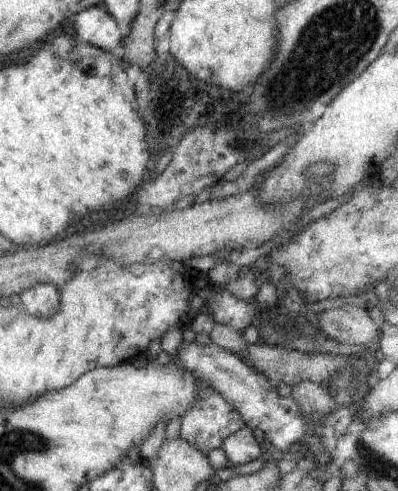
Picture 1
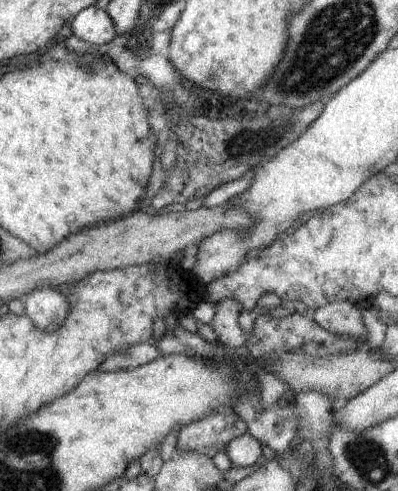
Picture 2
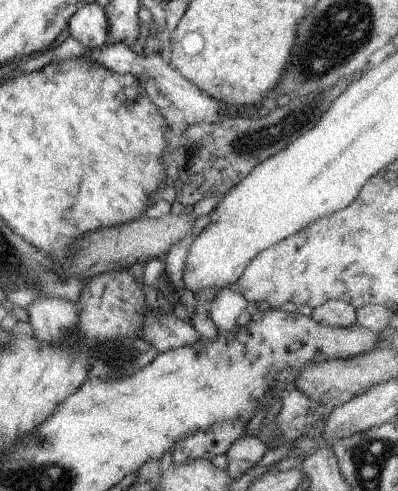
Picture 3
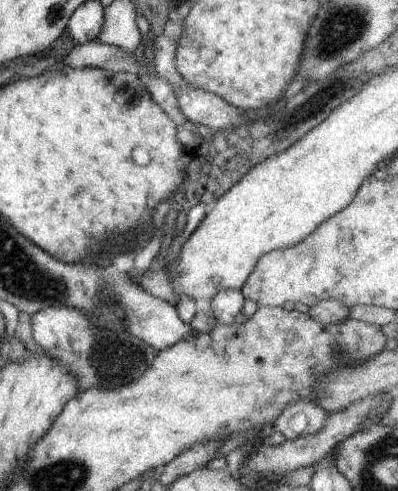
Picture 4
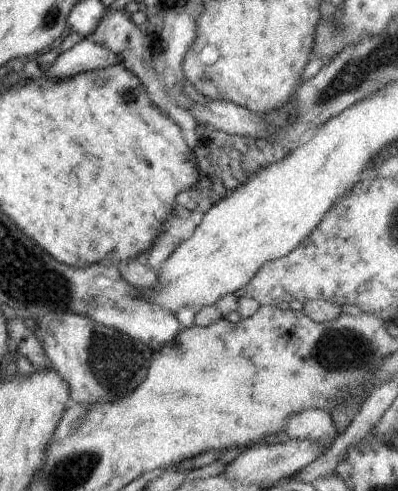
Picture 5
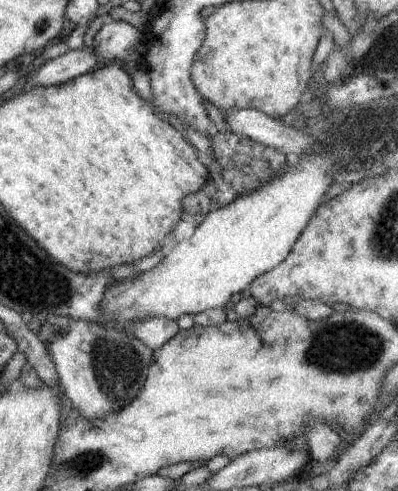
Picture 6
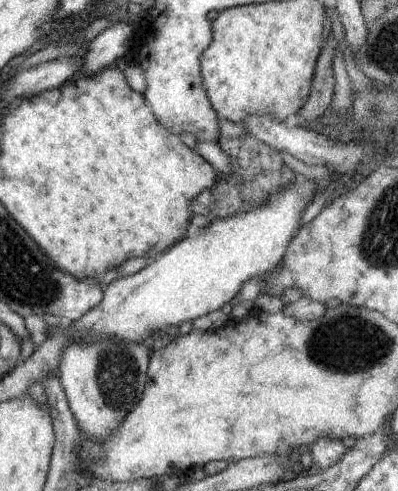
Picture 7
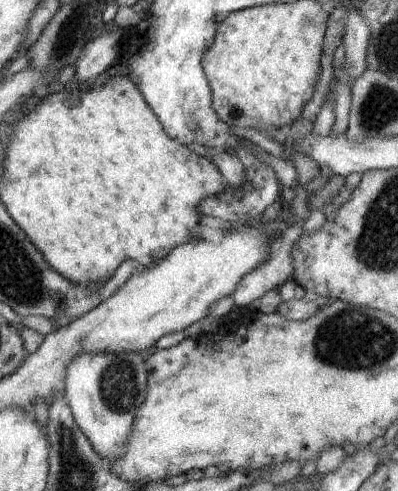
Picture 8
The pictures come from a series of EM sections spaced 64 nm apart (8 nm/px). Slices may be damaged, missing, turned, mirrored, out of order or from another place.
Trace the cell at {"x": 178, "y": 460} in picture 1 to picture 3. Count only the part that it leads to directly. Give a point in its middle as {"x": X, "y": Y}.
{"x": 197, "y": 488}

